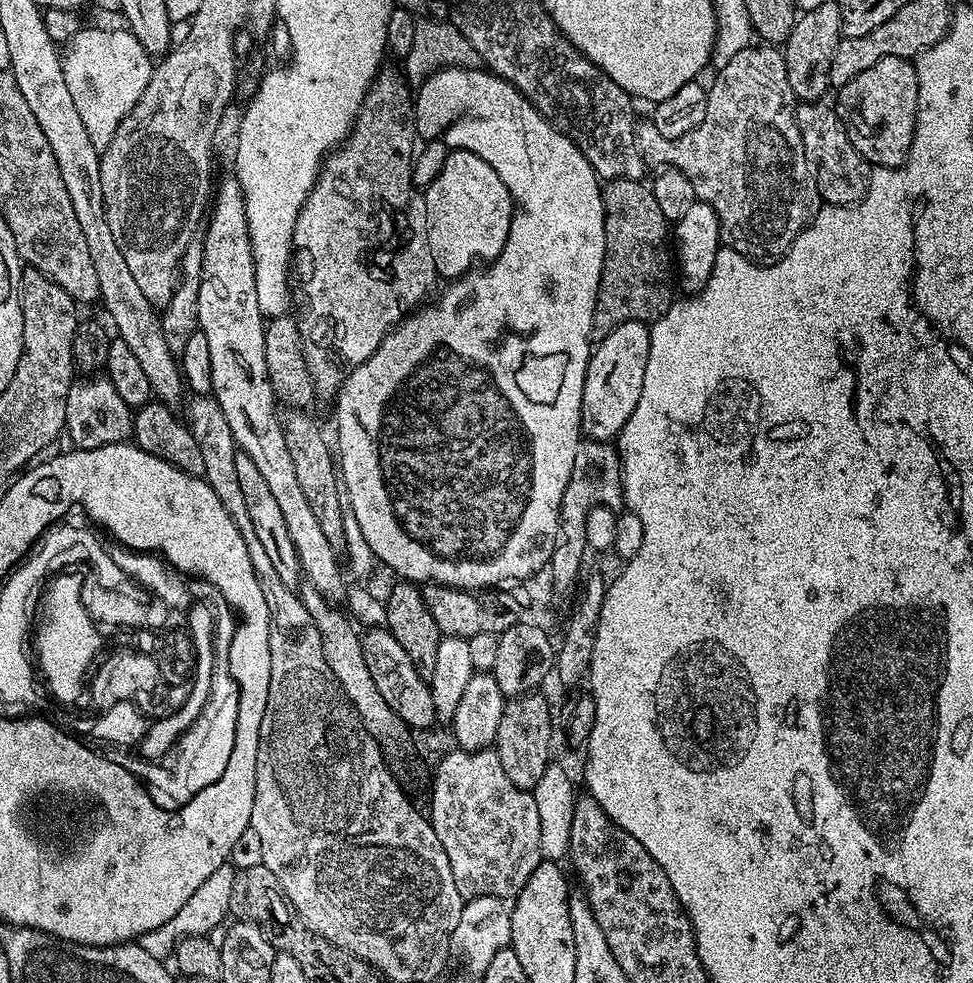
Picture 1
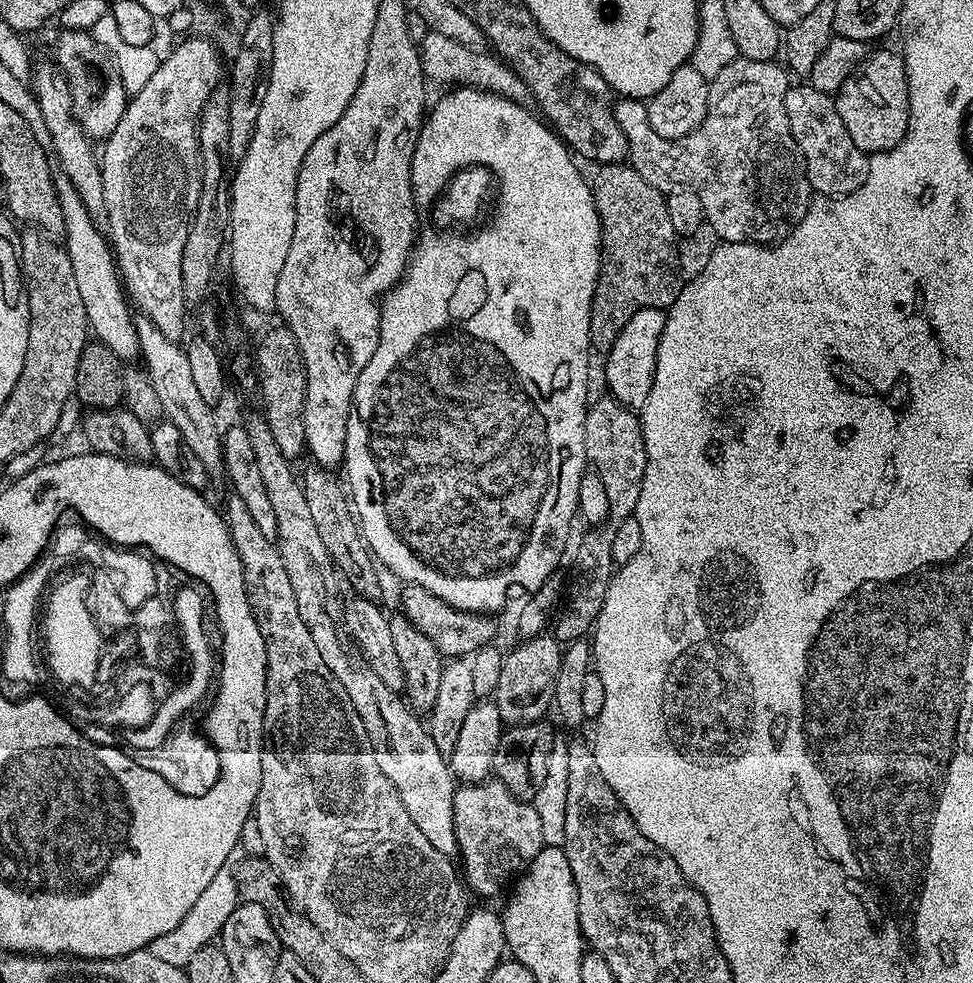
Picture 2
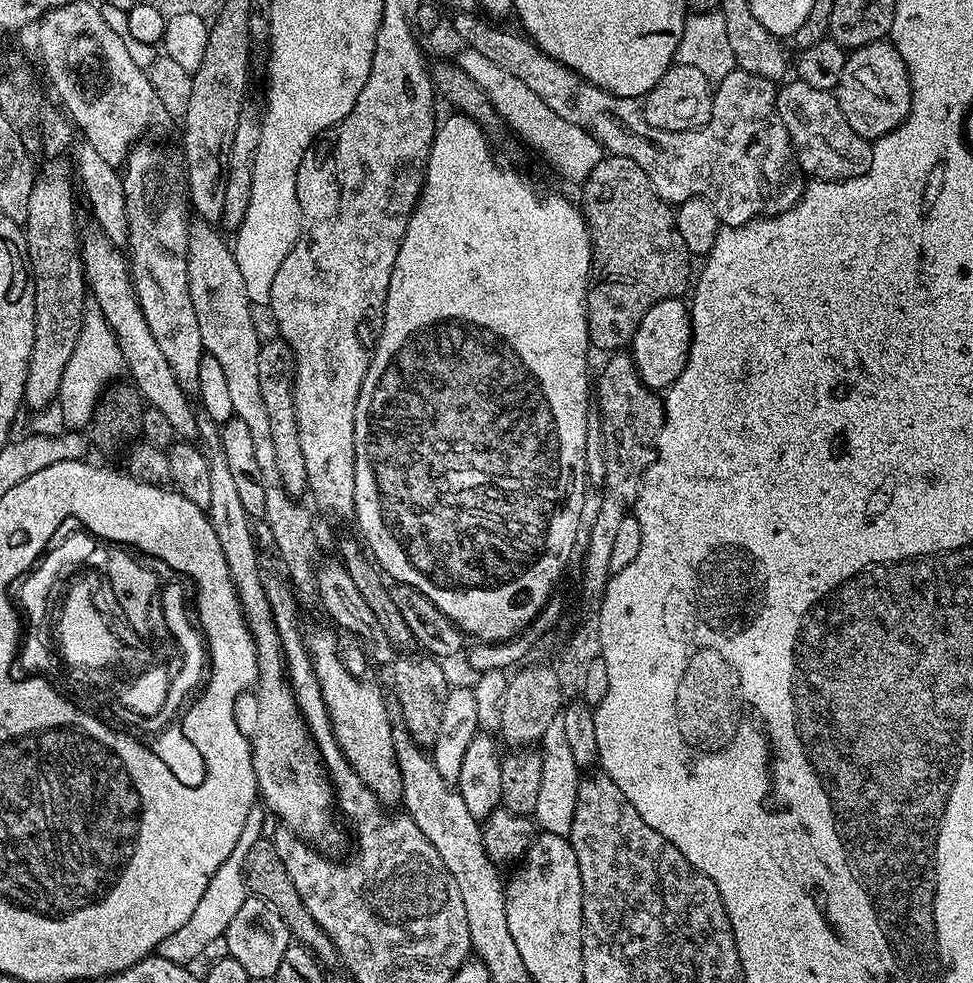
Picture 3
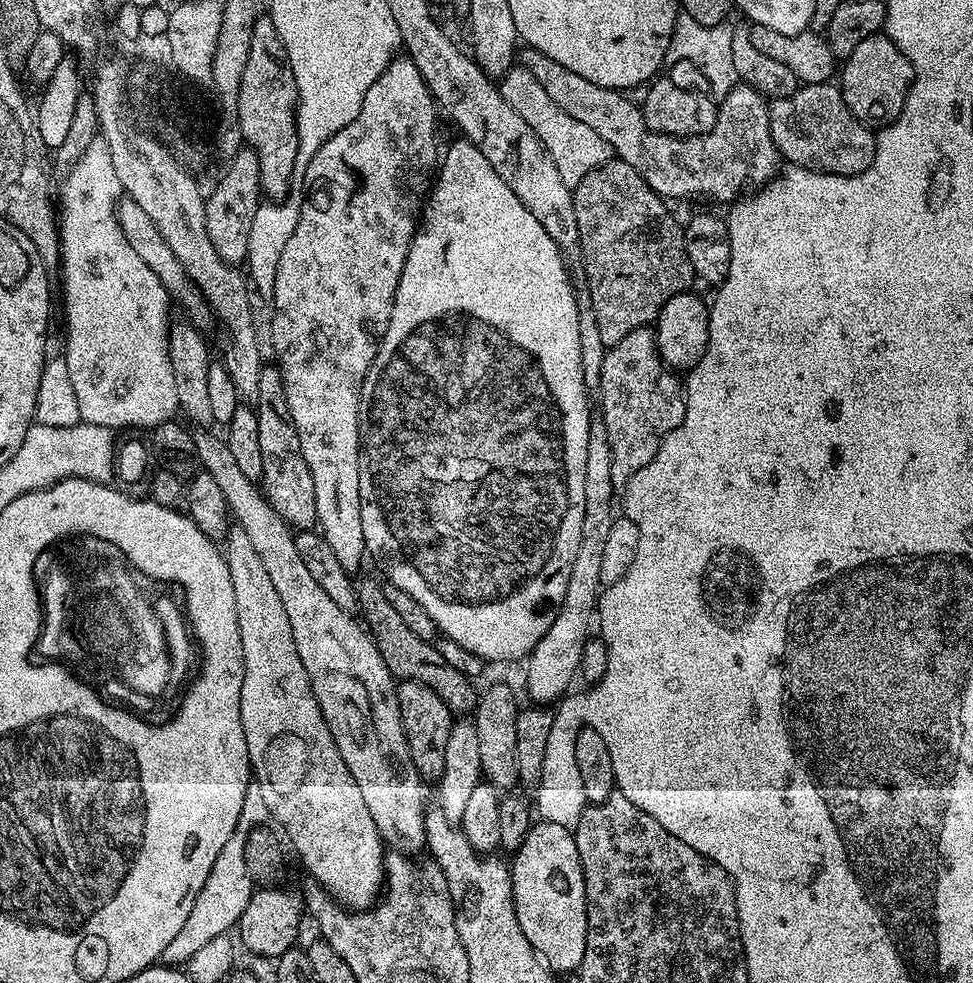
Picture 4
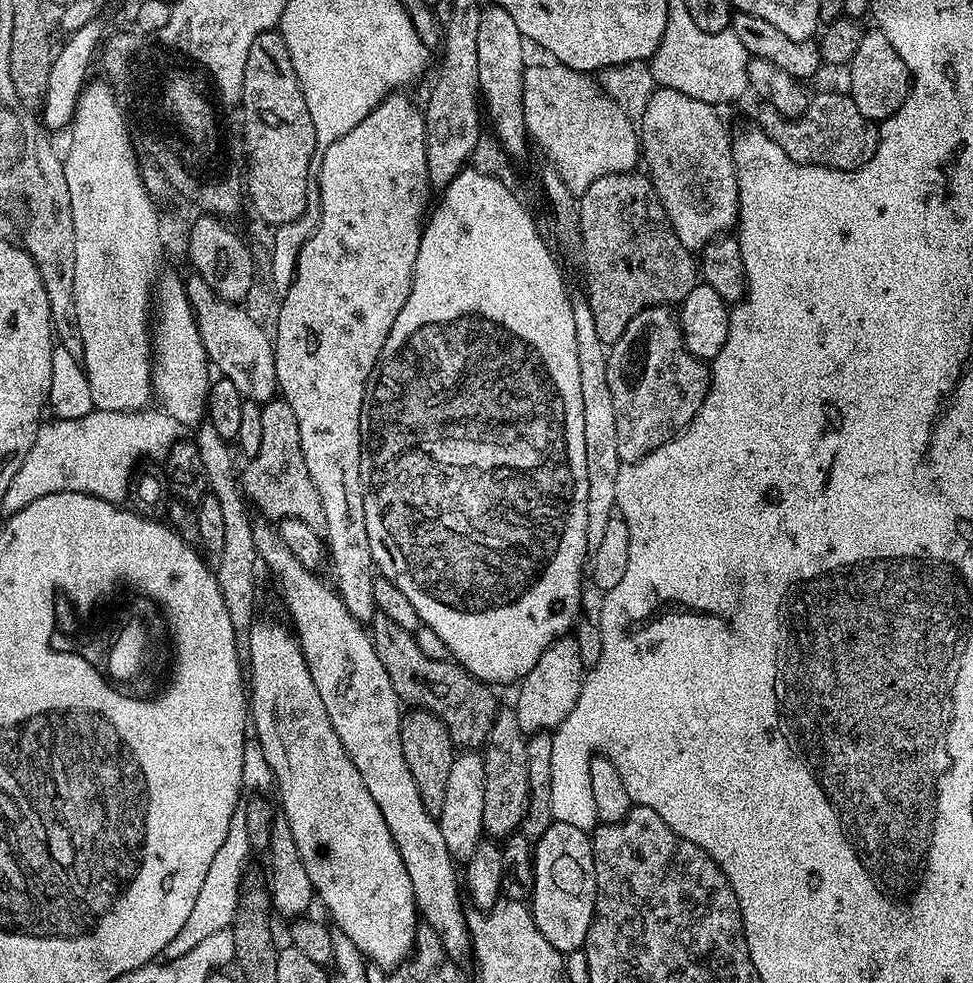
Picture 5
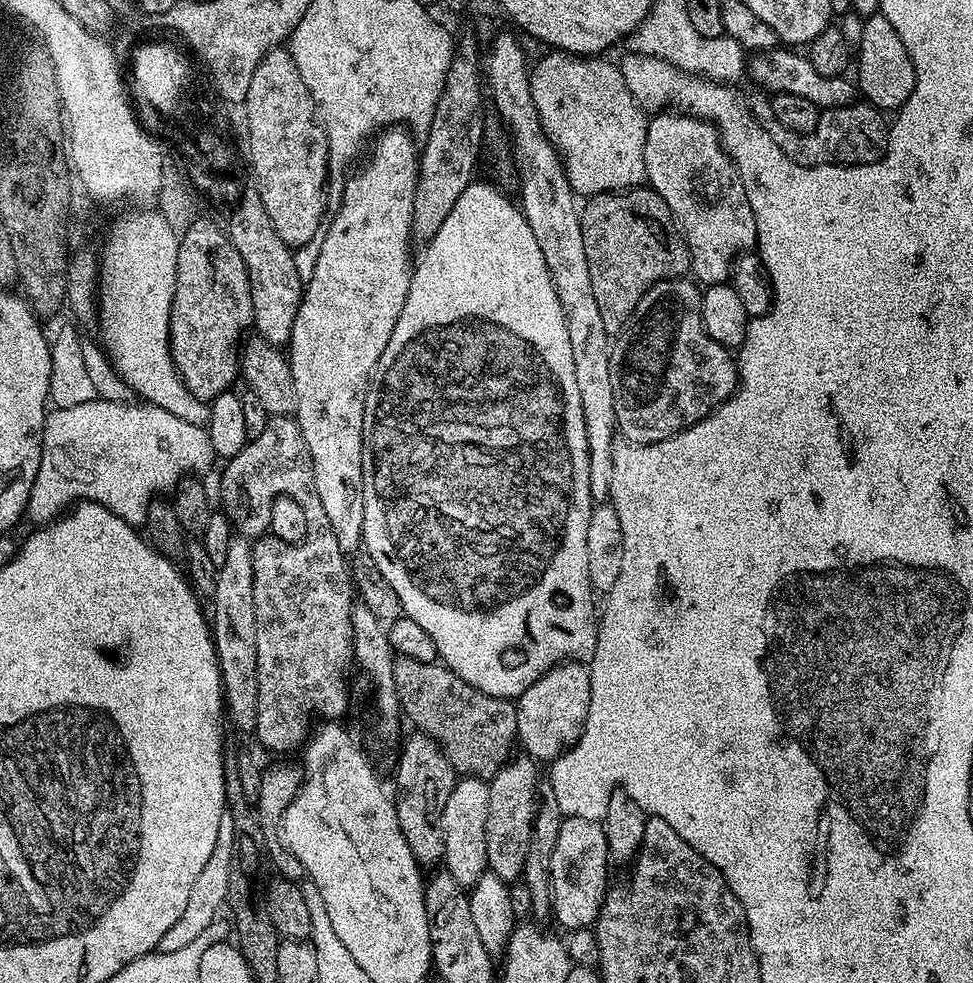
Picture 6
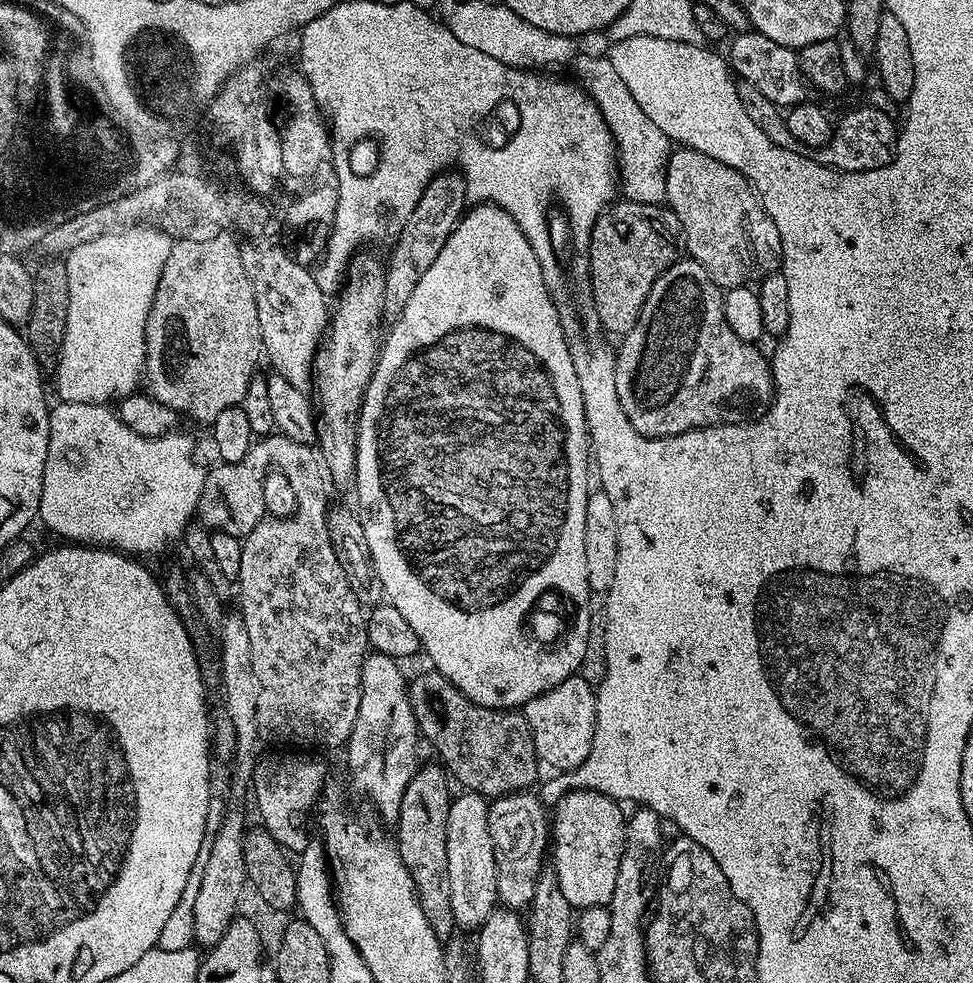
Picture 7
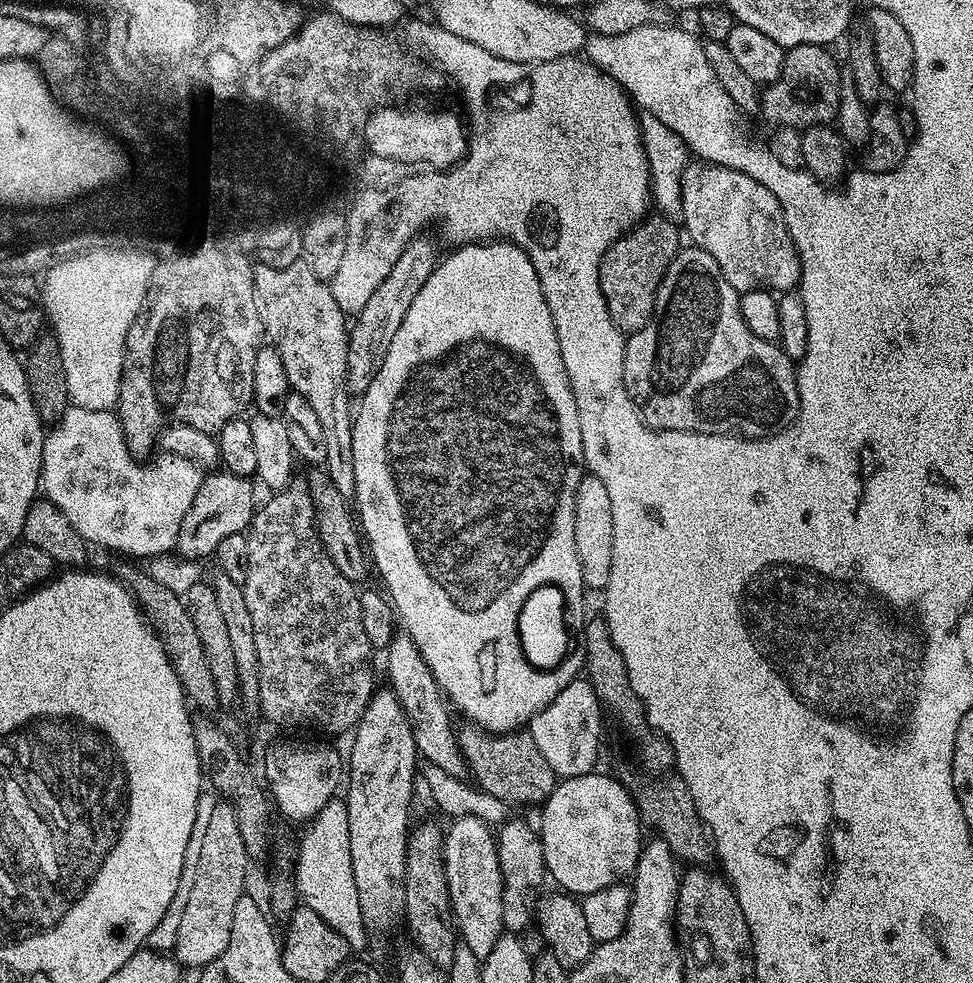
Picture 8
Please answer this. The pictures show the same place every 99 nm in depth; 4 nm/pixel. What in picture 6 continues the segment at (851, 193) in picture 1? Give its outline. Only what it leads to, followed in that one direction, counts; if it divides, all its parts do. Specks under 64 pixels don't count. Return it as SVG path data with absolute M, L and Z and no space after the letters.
M756 90L751 97L747 97L746 103L749 110L752 111L752 118L758 122L758 126L762 130L766 130L766 134L770 138L774 138L774 142L787 154L791 160L798 162L801 168L822 168L825 166L871 166L874 162L885 159L888 151L888 130L889 125L884 124L881 109L873 108L867 102L855 102L846 106L838 106L837 108L826 108L821 111L818 122L814 126L814 130L809 132L795 132L786 126L782 126L782 122L778 122L778 118L774 118L774 110L772 109L772 101L763 91Z

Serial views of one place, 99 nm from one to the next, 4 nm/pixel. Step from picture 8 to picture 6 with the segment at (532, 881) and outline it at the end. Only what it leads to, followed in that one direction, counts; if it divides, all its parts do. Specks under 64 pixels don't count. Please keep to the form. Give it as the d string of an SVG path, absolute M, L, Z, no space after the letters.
M518 754L511 757L488 782L490 794L486 814L488 869L509 882L517 881L523 875L526 846L529 845L530 830L533 829L539 800L540 774L536 768L537 763L530 756Z

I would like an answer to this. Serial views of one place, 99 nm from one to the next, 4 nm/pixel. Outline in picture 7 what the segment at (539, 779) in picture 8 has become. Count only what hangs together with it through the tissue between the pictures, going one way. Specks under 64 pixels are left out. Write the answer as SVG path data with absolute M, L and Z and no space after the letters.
M435 670L411 677L408 685L410 706L414 710L421 737L436 747L439 763L449 777L470 792L495 798L531 789L542 765L534 750L530 726L523 711L487 708L475 704L461 688L455 688Z

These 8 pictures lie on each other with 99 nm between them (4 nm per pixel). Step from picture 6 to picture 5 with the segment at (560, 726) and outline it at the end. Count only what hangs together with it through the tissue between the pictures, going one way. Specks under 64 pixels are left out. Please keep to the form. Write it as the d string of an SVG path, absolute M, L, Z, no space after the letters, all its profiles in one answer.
M554 641L542 654L542 658L534 662L523 680L519 681L520 693L516 696L514 709L521 730L525 734L531 734L552 732L559 727L568 715L575 712L584 677L582 658L575 645L568 641Z

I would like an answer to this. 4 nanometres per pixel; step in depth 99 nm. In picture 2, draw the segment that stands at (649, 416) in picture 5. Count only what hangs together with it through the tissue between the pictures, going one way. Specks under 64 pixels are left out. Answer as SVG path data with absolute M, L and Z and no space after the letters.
M593 399L584 423L584 454L605 488L620 488L620 508L628 508L629 514L636 516L640 506L640 487L646 470L646 450L644 435L640 432L639 415L617 400Z

